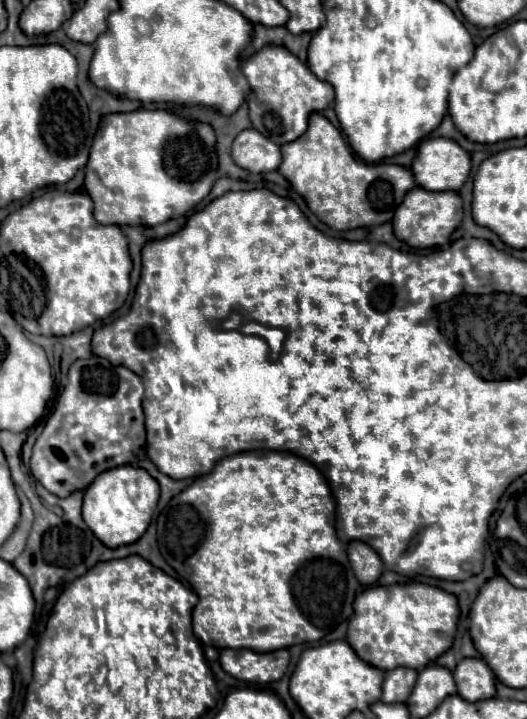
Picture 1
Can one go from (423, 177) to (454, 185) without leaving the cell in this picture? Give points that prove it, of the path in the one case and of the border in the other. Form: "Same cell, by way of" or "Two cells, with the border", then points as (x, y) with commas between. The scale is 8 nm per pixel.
Same cell, by way of (439, 174), (454, 174)

